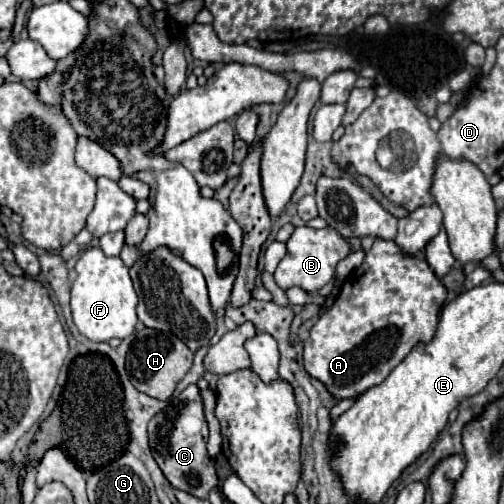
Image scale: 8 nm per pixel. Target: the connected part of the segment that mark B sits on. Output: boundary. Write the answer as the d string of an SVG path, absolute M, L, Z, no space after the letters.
M308 225L296 227L292 237L286 241L286 247L288 247L288 253L280 261L280 265L274 273L274 279L282 289L288 289L288 287L296 285L296 287L306 289L308 293L316 293L326 283L330 283L336 275L338 261L346 259L352 253L352 247L350 247L348 239L342 237L332 227L324 227L324 229L312 229Z

